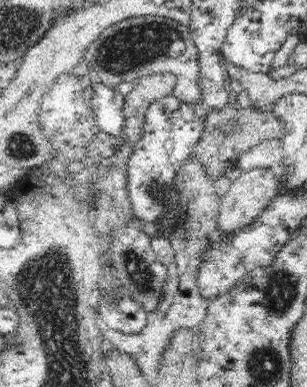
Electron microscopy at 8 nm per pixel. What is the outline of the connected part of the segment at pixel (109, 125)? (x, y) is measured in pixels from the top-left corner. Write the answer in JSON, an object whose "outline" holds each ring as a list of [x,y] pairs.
{"outline":[[[93,84],[93,110],[96,125],[103,132],[119,134],[125,114],[124,98],[119,90],[105,84]]]}

